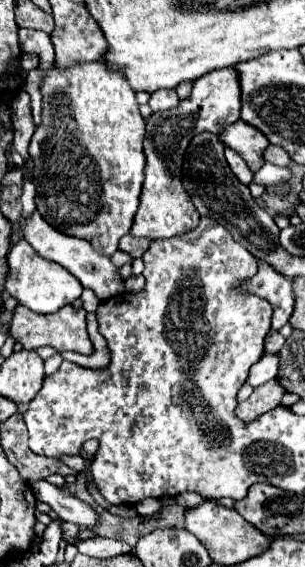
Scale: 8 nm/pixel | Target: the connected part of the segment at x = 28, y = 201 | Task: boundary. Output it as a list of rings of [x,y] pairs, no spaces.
[[[25,169],[25,187],[23,187],[23,195],[21,195],[21,205],[23,205],[21,217],[27,219],[27,217],[35,211],[35,187],[33,187],[33,183],[27,179],[27,169]]]

